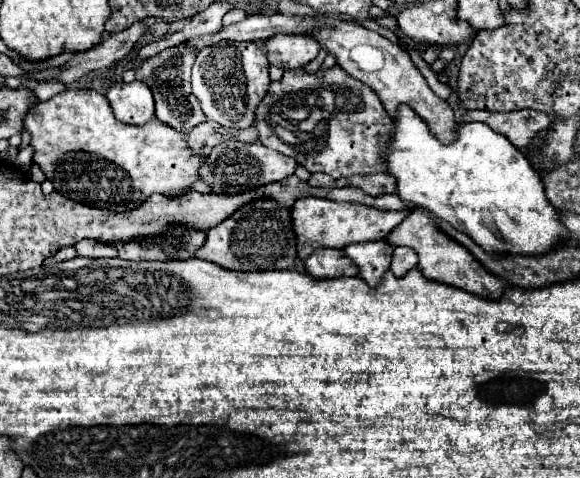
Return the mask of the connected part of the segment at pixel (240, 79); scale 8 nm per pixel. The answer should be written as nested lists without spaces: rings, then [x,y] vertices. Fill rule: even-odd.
[[[223,40],[223,44],[211,44],[211,48],[203,48],[203,52],[197,54],[191,76],[193,92],[199,98],[207,120],[215,120],[227,128],[247,128],[253,124],[255,108],[267,94],[269,82],[265,40],[253,40],[247,44]],[[239,58],[243,70],[239,70]]]

